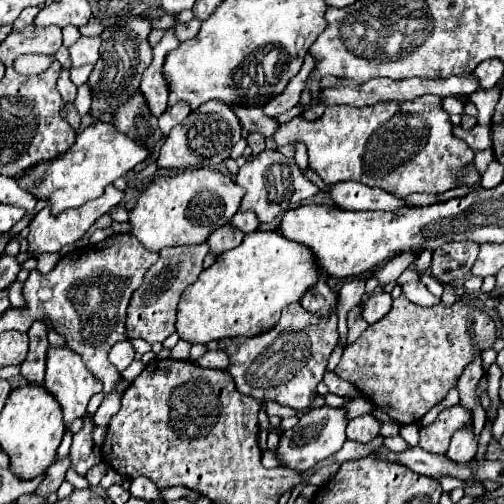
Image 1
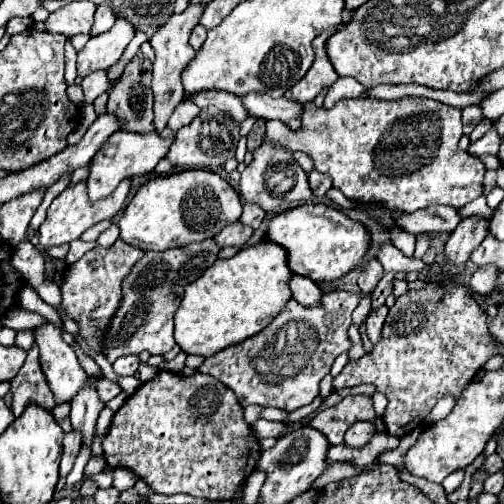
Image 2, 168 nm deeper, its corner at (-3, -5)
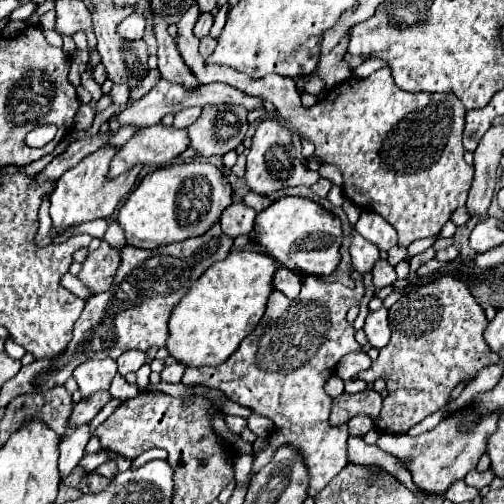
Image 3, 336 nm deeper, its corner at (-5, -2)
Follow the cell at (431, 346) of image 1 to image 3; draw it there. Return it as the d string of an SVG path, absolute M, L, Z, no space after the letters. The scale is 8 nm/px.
M441 277L429 285L409 291L403 299L395 301L393 307L389 309L389 327L393 333L389 345L379 351L377 361L369 369L357 375L357 379L363 379L367 383L383 379L387 385L389 395L383 399L383 409L379 417L373 421L375 429L381 433L393 433L393 435L407 433L413 425L421 423L427 415L439 411L449 401L451 391L461 381L473 379L477 371L499 361L499 355L493 353L483 339L483 331L487 327L483 309L471 297L467 285L455 277Z

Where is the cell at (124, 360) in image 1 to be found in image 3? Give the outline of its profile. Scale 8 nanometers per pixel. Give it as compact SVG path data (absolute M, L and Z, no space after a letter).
M125 351L119 359L117 359L117 365L119 365L119 375L127 375L127 373L135 373L141 365L149 365L151 359L147 357L147 353L143 351Z

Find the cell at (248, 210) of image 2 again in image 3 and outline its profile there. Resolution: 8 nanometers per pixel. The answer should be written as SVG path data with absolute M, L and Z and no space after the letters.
M249 191L247 195L245 195L245 205L249 205L249 207L253 207L257 213L259 211L263 211L267 205L271 205L271 199L269 197L261 197L261 195L257 195L257 193L253 193L253 191Z

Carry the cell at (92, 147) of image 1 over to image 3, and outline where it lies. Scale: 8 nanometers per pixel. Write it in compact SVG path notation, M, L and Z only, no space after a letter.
M161 123L153 127L143 127L133 137L133 141L117 149L117 155L113 157L109 169L109 177L117 177L135 167L137 163L163 167L171 163L175 157L179 157L187 147L189 147L187 129L165 127Z

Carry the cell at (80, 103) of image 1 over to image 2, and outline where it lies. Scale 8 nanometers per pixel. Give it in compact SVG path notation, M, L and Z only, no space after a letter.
M99 70L99 72L89 74L87 78L83 78L81 88L83 88L83 104L81 104L81 110L83 110L83 106L93 104L99 94L103 94L103 92L107 92L111 88L109 78L107 78L107 72Z

